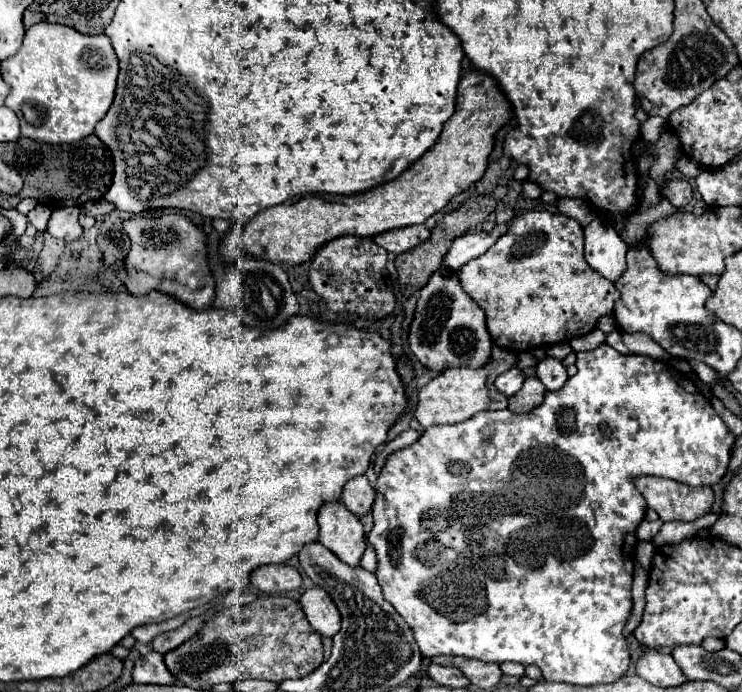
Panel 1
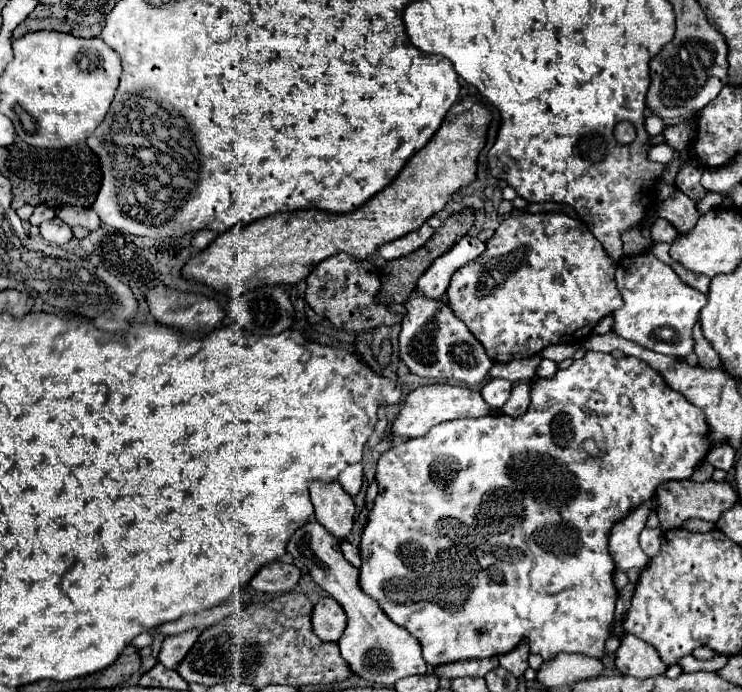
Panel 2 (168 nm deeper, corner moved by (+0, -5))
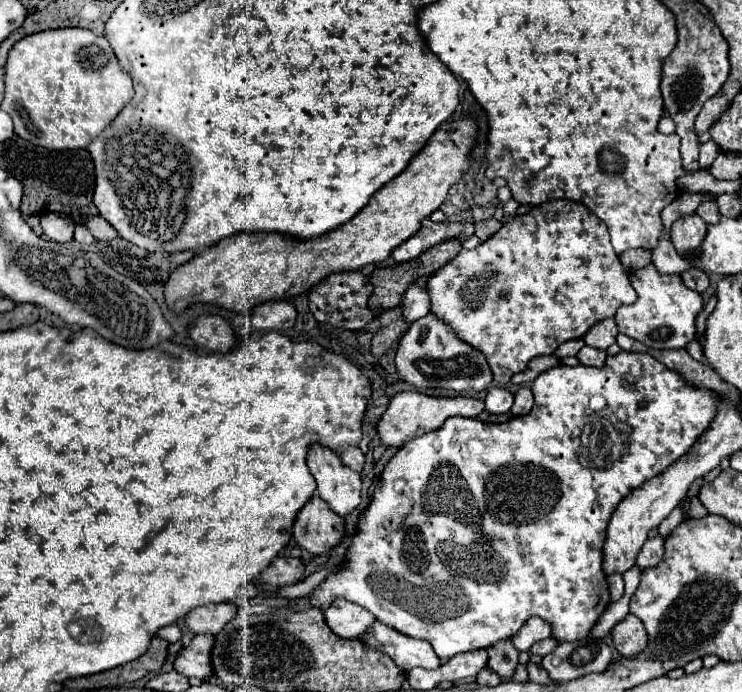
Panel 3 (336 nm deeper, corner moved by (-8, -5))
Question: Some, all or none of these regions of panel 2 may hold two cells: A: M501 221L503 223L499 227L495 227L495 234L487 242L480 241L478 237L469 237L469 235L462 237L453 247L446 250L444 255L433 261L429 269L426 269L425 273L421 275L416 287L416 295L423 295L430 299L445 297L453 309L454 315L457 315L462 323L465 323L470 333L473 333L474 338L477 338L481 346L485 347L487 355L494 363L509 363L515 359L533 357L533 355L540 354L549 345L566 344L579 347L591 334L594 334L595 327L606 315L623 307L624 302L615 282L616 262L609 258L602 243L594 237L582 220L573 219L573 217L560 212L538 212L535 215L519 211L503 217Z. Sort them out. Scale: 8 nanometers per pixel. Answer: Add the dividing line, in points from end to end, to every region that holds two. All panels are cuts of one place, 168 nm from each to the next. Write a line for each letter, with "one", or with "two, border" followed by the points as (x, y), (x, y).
A: two, border (486, 242), (481, 254), (460, 266), (450, 276), (448, 286), (444, 292), (445, 296)

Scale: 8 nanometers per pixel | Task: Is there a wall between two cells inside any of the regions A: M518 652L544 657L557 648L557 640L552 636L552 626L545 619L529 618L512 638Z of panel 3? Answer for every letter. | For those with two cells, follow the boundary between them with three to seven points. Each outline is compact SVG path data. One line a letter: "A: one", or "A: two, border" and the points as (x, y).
A: two, border (552, 636), (536, 642), (528, 651)

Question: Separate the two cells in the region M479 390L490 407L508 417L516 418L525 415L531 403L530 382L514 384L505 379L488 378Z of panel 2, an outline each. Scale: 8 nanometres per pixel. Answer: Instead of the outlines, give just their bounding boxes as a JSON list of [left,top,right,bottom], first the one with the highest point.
[[479,378,514,411],[498,382,531,417]]

